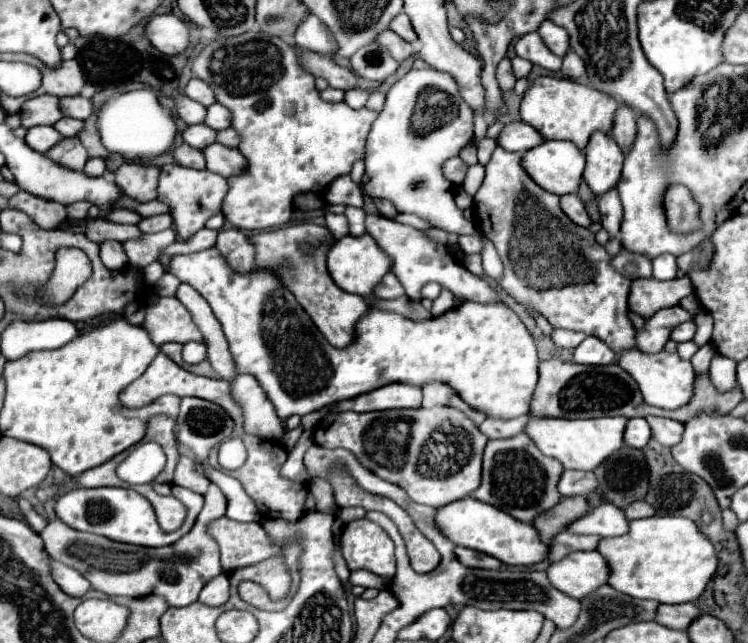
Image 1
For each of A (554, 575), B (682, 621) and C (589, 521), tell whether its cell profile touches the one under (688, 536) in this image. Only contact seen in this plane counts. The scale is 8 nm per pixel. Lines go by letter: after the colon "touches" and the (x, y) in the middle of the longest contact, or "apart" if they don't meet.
A: touches (608, 563)
B: touches (677, 603)
C: touches (619, 535)

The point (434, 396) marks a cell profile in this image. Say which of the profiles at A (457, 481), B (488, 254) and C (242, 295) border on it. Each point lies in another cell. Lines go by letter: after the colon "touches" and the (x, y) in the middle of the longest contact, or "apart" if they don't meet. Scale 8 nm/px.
A: touches (445, 406)
B: apart
C: touches (448, 385)

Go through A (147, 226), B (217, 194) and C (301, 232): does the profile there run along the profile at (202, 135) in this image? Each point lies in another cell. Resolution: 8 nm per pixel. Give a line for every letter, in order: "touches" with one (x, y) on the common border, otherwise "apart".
A: apart
B: apart
C: apart

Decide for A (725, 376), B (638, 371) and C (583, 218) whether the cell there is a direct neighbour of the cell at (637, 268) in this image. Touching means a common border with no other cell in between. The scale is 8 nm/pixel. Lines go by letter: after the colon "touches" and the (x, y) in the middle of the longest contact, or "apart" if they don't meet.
A: apart
B: apart
C: apart

